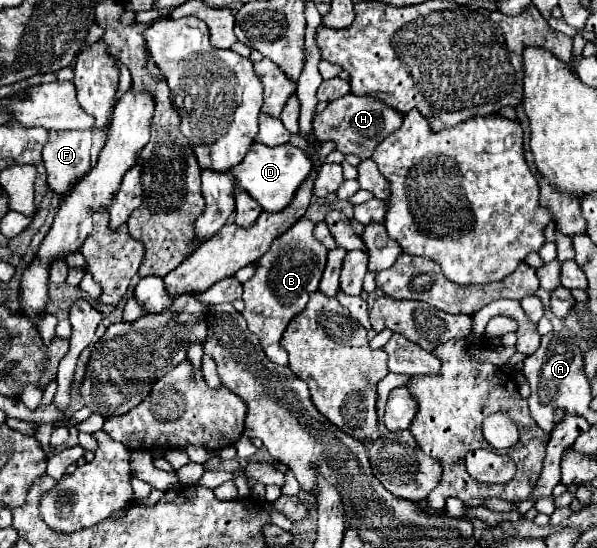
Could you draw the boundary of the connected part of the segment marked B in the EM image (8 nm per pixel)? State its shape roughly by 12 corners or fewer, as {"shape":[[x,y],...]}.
{"shape":[[301,217],[243,283],[249,331],[287,365],[279,339],[305,309],[329,251]]}

